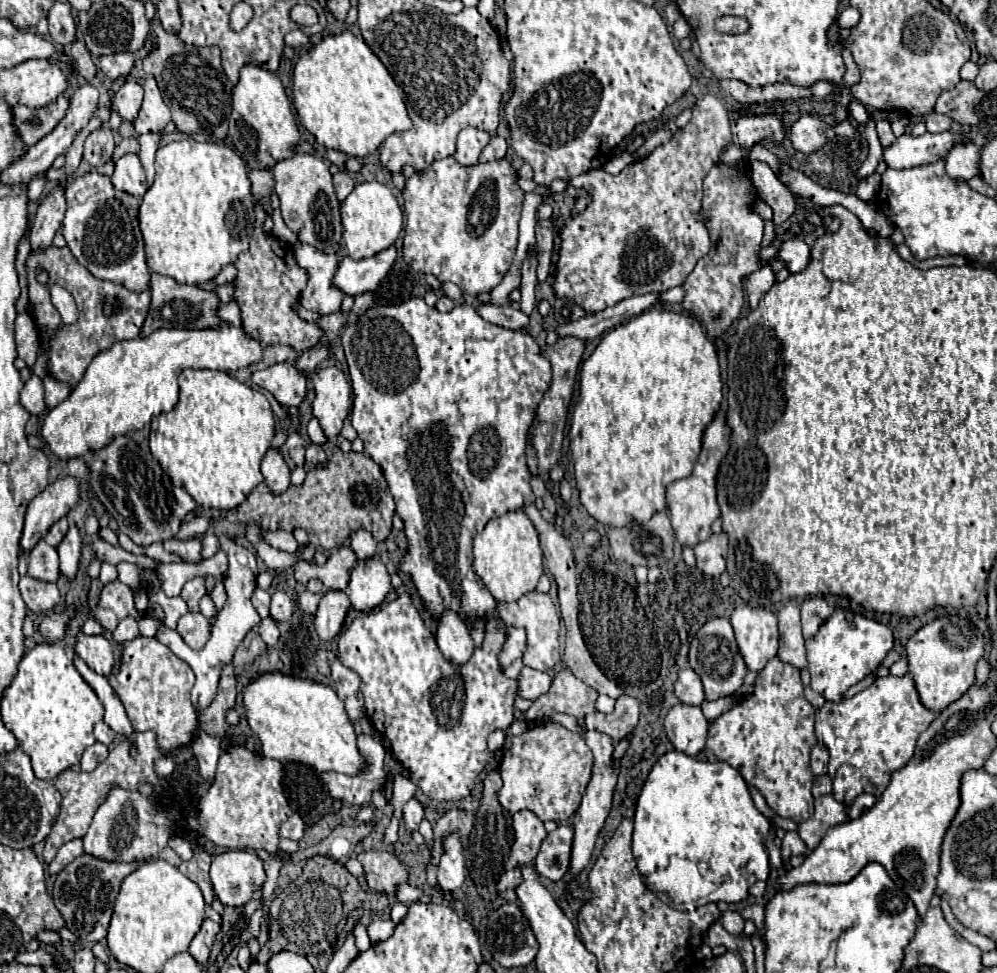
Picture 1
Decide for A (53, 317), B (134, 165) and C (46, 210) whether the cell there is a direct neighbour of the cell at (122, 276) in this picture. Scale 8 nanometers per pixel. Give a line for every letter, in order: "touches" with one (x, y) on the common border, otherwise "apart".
A: touches (100, 277)
B: touches (113, 185)
C: touches (66, 204)

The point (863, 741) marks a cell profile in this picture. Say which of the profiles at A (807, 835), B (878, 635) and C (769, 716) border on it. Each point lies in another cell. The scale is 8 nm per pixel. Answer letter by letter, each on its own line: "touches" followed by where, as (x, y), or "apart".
A: touches (839, 801)
B: touches (834, 701)
C: touches (814, 727)

